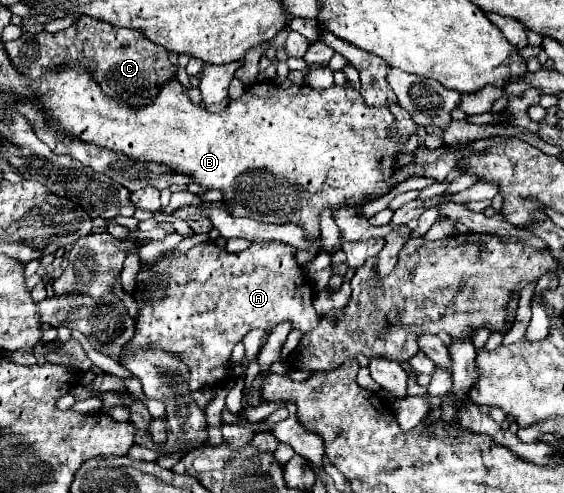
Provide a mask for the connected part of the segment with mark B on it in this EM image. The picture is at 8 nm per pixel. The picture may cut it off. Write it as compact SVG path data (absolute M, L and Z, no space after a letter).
M80 62L44 70L40 78L28 74L22 74L22 78L26 82L24 96L46 114L44 122L52 132L114 150L136 162L168 166L202 188L220 190L224 196L222 202L234 218L246 216L270 224L296 224L310 242L320 238L320 212L324 208L332 212L340 208L362 208L366 202L374 202L392 192L394 184L388 180L396 172L408 170L408 166L400 166L404 142L394 142L390 134L394 116L388 108L368 106L352 82L344 86L332 84L326 90L316 90L306 84L282 88L272 82L258 82L248 86L238 100L230 100L222 112L212 114L190 102L184 86L176 78L160 86L154 102L138 108L106 96L94 80L92 70Z

